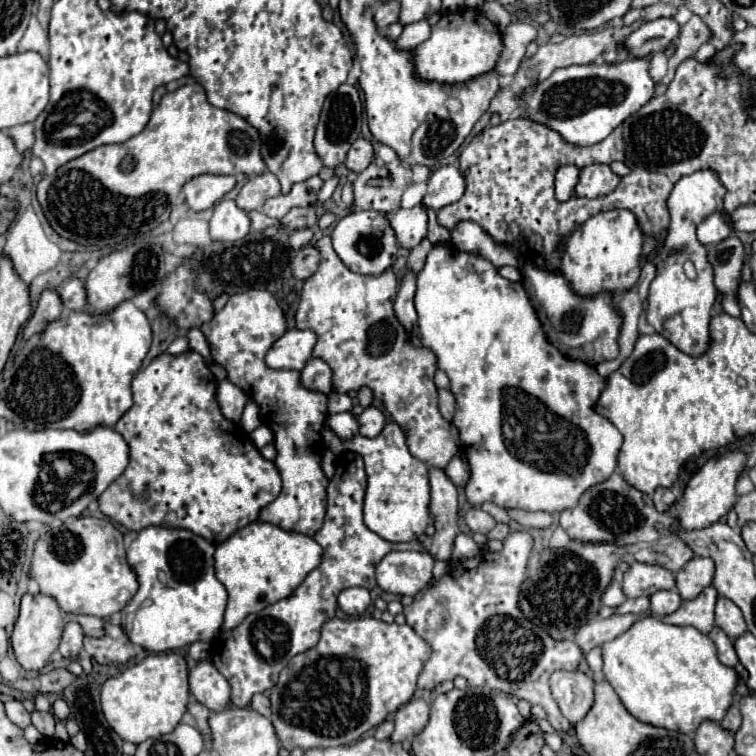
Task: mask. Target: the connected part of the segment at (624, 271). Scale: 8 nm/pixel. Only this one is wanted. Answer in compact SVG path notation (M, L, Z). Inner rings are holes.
M609 210L591 216L567 240L561 254L561 274L579 296L595 296L603 292L623 292L635 286L641 272L643 232L637 226L635 214L629 210Z

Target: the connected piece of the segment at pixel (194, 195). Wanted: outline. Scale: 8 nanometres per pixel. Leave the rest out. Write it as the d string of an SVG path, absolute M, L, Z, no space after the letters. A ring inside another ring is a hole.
M201 174L191 178L183 186L185 202L191 210L207 210L215 202L219 202L229 190L235 186L235 176L221 176L221 174Z

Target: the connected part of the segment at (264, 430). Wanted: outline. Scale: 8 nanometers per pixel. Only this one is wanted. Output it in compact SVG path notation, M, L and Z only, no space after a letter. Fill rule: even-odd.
M259 426L259 428L255 428L251 432L251 440L255 442L257 448L263 448L263 446L267 446L267 444L273 442L273 432L267 426Z

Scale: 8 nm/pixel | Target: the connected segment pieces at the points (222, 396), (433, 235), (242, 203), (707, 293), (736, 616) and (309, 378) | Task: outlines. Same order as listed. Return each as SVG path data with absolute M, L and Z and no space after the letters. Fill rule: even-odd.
M229 380L219 382L219 386L217 386L217 402L219 402L219 408L223 410L223 416L227 420L239 422L247 400L249 400L247 394L241 388L237 388L235 384L231 384Z
M429 210L429 234L427 234L427 240L431 244L449 244L451 242L451 232L443 226L439 226L437 222L437 216L435 216L435 210Z
M263 172L259 176L251 176L235 200L239 208L249 212L249 210L261 210L263 202L277 194L279 194L279 180L271 172Z
M699 170L695 174L683 176L669 194L667 206L671 214L671 224L665 236L665 244L651 260L657 264L657 276L649 286L649 306L647 306L647 322L663 334L671 344L683 350L689 356L699 356L707 352L711 346L709 322L711 312L717 300L717 288L713 284L713 270L707 262L707 248L699 242L695 230L703 218L711 216L717 210L723 210L725 186L719 182L719 174L715 170ZM691 260L697 272L695 280L689 280L685 274L685 262Z
M723 596L717 598L715 622L717 622L719 628L725 630L725 634L727 634L731 640L739 638L739 636L747 630L747 624L745 624L745 618L743 618L741 610L739 610L729 598L723 598Z
M311 358L301 370L301 382L311 390L329 394L333 390L331 366L327 366L327 362L323 362L321 358Z

